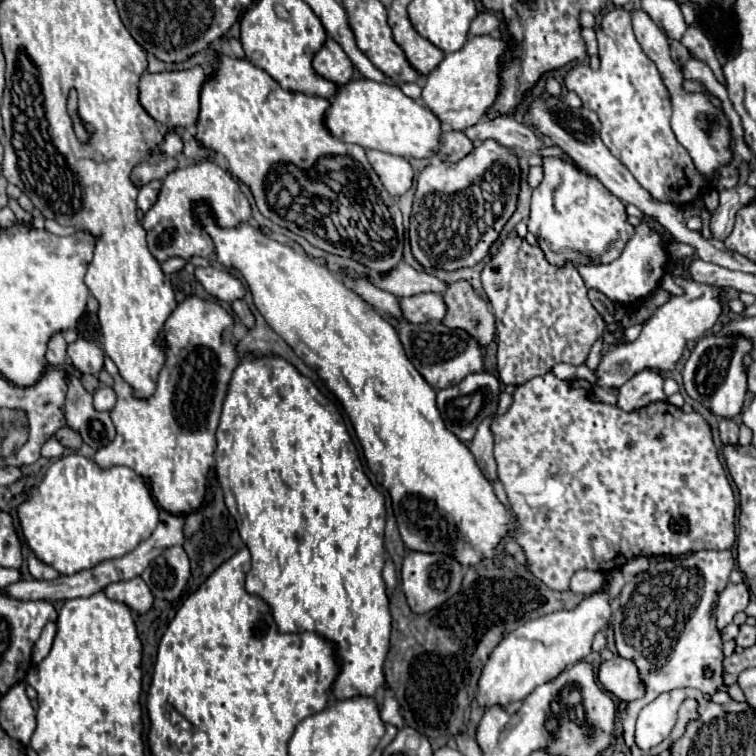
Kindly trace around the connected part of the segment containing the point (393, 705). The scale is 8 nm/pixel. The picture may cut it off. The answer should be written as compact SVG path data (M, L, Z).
M390 686L384 688L384 708L380 712L382 720L384 722L390 722L390 724L396 724L398 728L402 728L402 718L400 718L400 706L396 702L396 696L394 696L394 690Z

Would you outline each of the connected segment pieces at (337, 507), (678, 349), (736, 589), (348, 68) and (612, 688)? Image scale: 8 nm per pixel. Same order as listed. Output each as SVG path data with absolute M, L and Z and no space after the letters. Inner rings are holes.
M244 356L238 368L234 370L234 376L228 386L228 394L222 404L222 416L216 432L216 474L218 482L224 492L226 508L236 520L236 528L240 532L242 542L248 546L252 554L252 568L246 576L246 592L262 598L270 610L272 618L278 626L278 632L282 634L300 634L306 630L314 630L320 636L324 636L328 642L336 646L336 658L340 664L340 672L330 688L330 694L336 700L350 700L356 696L376 696L376 690L384 684L384 660L390 650L390 610L388 610L388 596L386 596L386 584L382 580L382 566L384 566L384 518L386 518L386 508L384 508L384 498L382 494L370 484L368 476L362 470L362 462L358 458L356 446L350 440L350 434L346 430L344 418L338 412L338 408L320 394L320 390L312 384L310 378L302 376L290 362L282 358L252 358Z
M680 272L680 276L672 276L672 278L674 278L674 282L678 282L684 288L684 296L672 296L664 306L660 306L652 314L652 318L648 318L644 322L644 328L642 328L642 334L638 336L638 340L620 344L602 356L602 362L596 368L598 384L602 388L620 388L626 380L630 380L630 376L640 372L640 368L658 368L662 372L672 370L674 364L678 362L678 358L682 356L686 342L704 336L716 324L716 320L722 312L722 300L720 300L718 288L698 284L698 282L682 276L682 272Z
M744 582L740 584L728 584L724 588L724 592L720 592L718 598L718 610L716 610L716 618L718 618L718 630L722 632L724 626L728 626L734 618L736 612L742 612L748 604L750 592L748 586Z
M328 38L320 48L320 52L314 56L312 66L320 76L338 84L348 84L354 74L354 66L350 58L342 50L342 46L332 38Z
M614 654L612 660L606 660L606 662L600 664L600 668L598 668L598 680L600 680L600 684L604 686L606 692L618 696L624 702L632 702L638 696L642 696L642 682L638 680L638 668L636 668L636 664L630 662L630 660L620 658L618 654Z

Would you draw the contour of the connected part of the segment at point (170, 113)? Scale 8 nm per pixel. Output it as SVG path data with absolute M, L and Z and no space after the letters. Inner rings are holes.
M194 66L190 70L174 70L174 72L162 72L162 74L142 74L140 80L140 104L146 108L146 112L158 120L168 122L172 126L192 126L198 120L200 112L200 88L202 84L214 76L214 68Z

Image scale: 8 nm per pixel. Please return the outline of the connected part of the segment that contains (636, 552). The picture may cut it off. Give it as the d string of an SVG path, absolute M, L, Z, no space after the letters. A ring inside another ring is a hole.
M548 372L546 376L536 376L534 380L528 380L522 388L514 390L512 406L504 416L494 418L492 434L498 478L502 480L508 502L512 504L522 526L522 532L520 536L516 536L516 542L522 546L528 558L528 570L552 590L568 590L570 578L578 570L612 570L624 566L628 560L638 556L684 556L698 550L730 550L736 542L734 492L726 470L718 458L718 450L712 440L712 428L698 412L686 414L668 402L654 402L642 410L624 412L618 406L610 406L606 402L594 402L586 388L570 386L568 380L560 380L552 372ZM676 524L682 524L682 530L676 530Z

